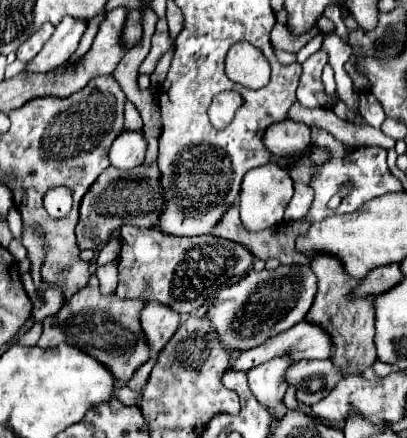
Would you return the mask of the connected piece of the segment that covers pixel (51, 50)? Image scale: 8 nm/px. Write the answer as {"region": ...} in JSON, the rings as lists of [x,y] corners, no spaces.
{"region":[[[66,16],[58,26],[52,36],[52,40],[40,50],[36,60],[28,62],[26,72],[40,72],[46,74],[54,70],[58,64],[66,62],[78,48],[78,42],[82,34],[86,32],[86,20]]]}

